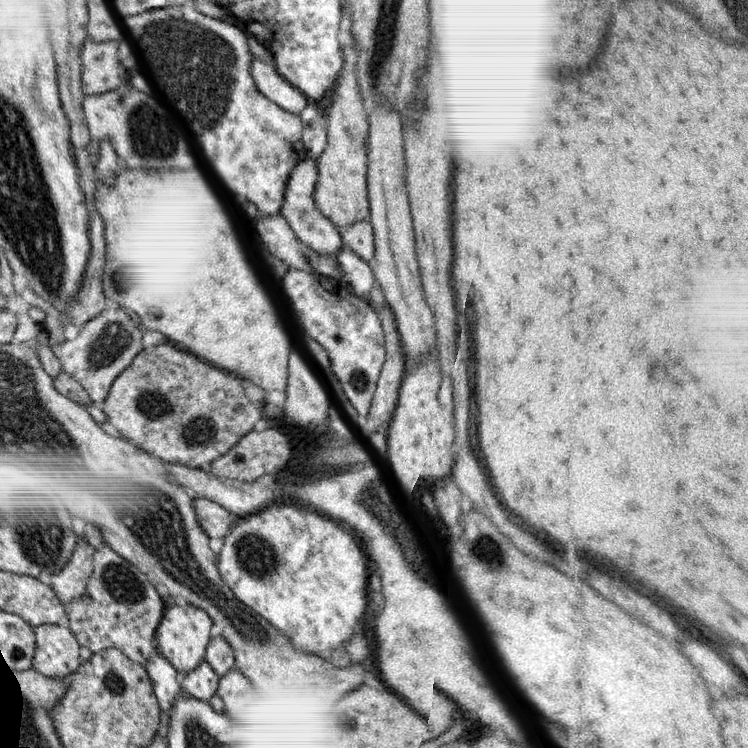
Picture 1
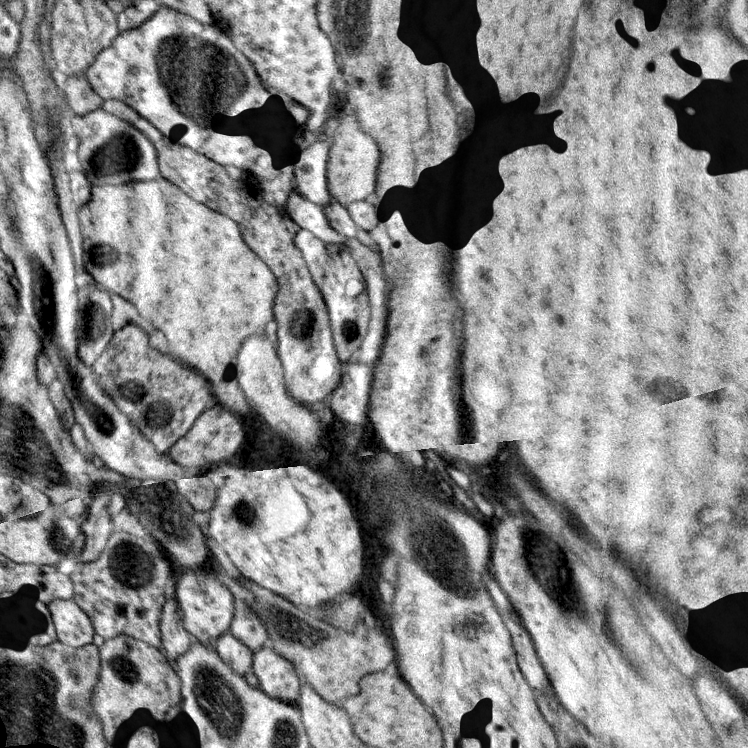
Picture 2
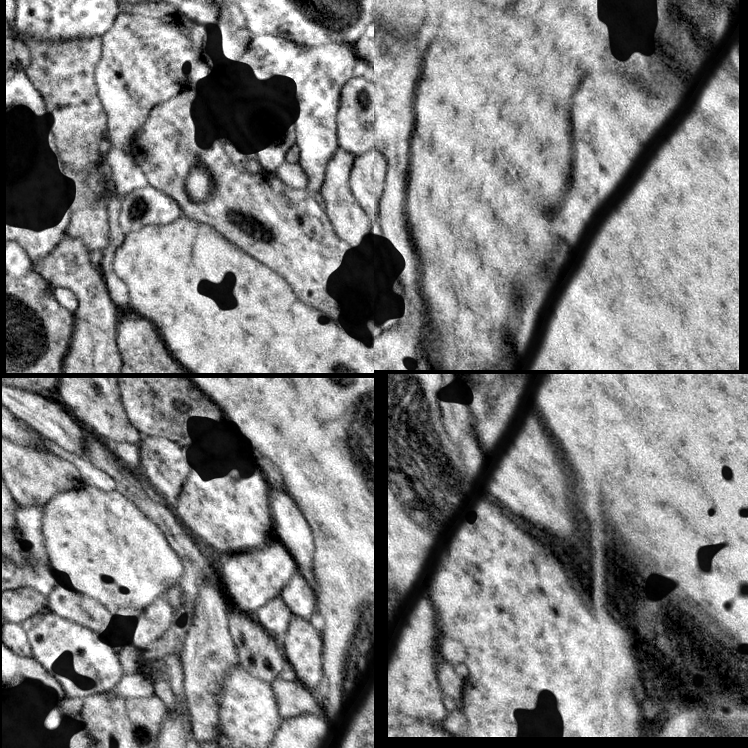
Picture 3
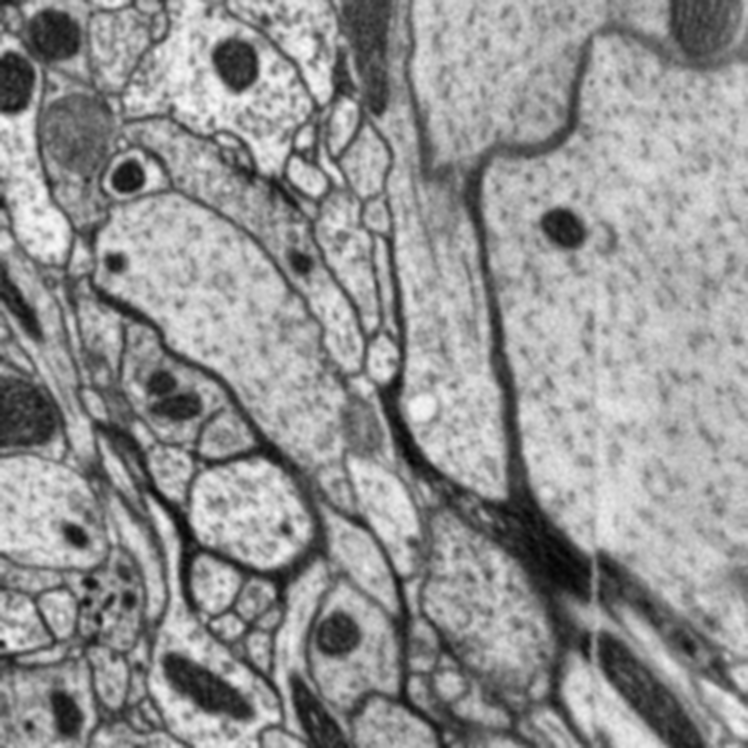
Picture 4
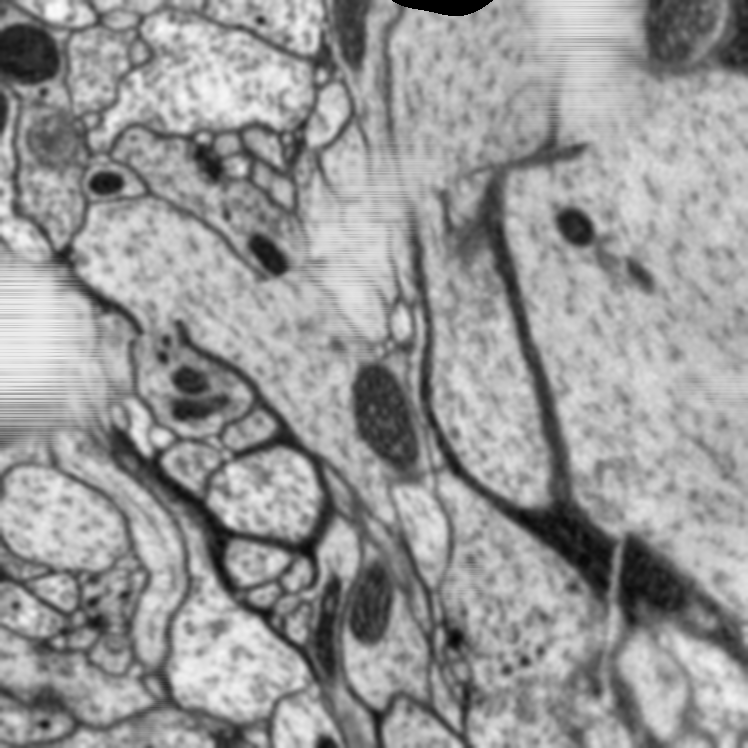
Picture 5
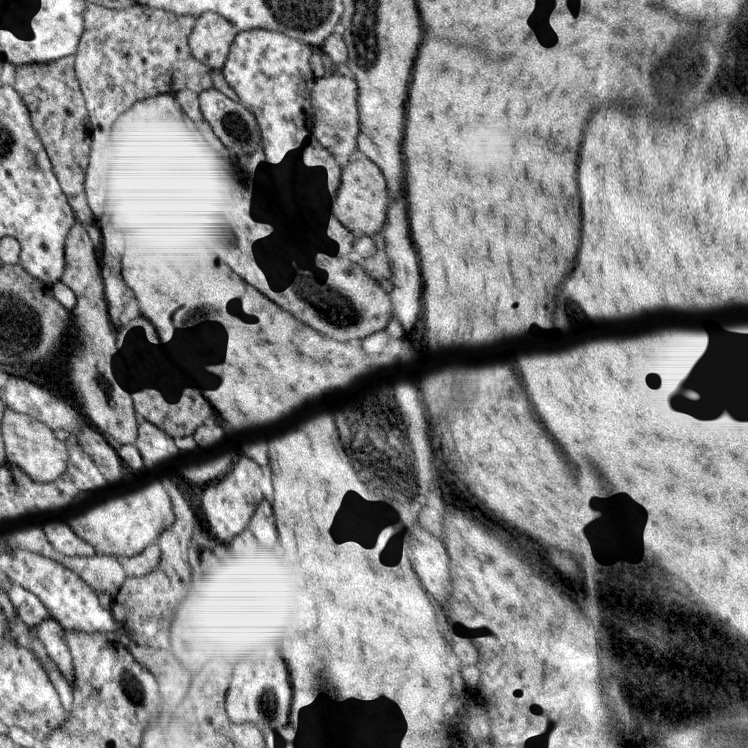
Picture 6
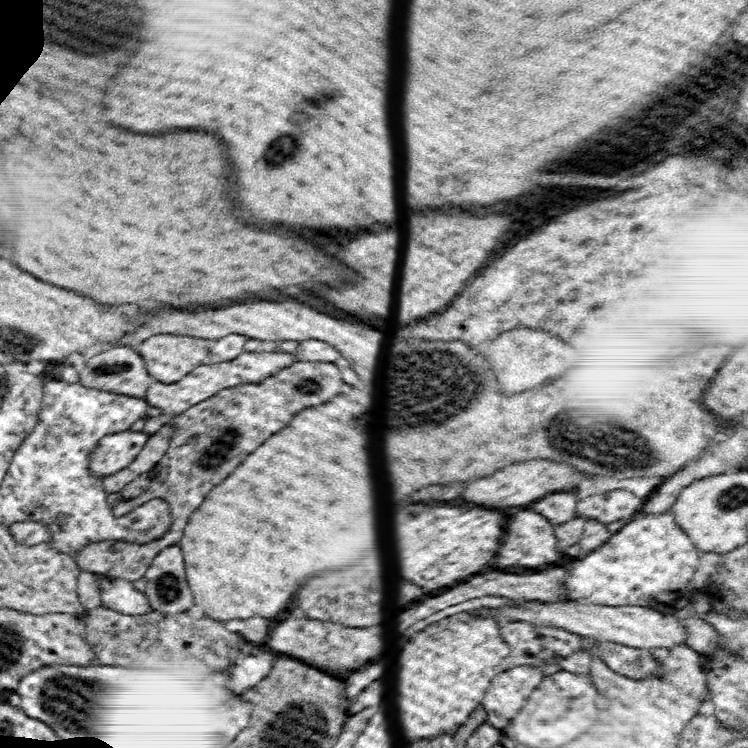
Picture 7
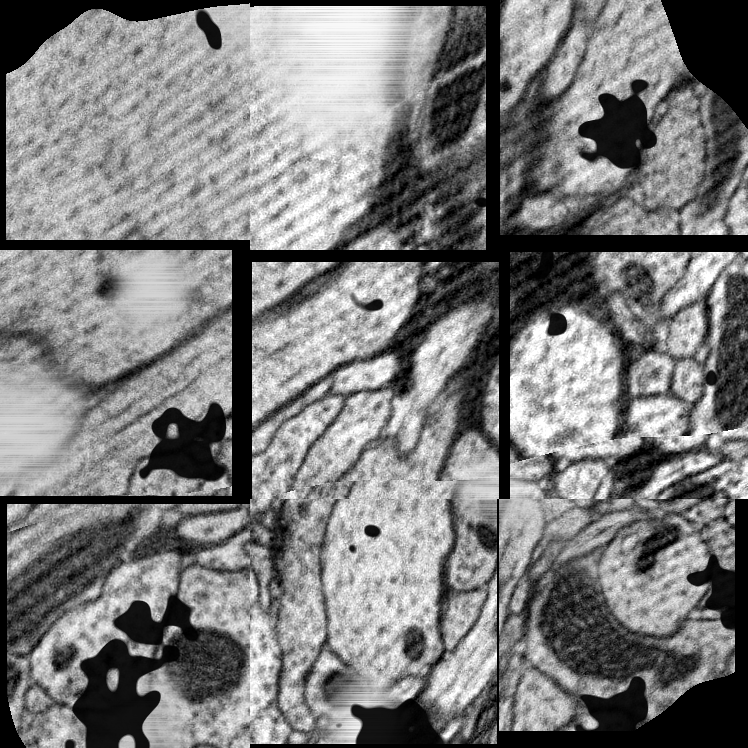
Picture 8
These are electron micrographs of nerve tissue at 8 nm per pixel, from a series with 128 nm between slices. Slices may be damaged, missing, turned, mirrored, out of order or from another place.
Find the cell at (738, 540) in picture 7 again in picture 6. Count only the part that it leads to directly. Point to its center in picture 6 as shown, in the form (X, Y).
(259, 689)

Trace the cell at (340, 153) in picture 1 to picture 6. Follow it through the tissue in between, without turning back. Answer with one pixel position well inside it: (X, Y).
(359, 207)

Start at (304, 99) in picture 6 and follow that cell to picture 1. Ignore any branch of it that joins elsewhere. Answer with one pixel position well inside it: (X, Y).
(183, 72)

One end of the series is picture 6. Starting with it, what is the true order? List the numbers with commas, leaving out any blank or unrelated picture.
6, 3, 7, 5, 4, 8, 2, 1

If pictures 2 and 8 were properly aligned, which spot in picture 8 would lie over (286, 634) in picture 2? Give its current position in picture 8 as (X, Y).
(658, 330)

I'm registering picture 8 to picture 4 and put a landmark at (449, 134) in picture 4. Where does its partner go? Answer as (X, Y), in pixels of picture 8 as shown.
(99, 413)

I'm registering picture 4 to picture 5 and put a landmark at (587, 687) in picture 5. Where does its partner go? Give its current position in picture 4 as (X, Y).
(579, 712)

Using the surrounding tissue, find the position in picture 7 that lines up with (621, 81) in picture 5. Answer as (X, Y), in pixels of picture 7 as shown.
(131, 67)

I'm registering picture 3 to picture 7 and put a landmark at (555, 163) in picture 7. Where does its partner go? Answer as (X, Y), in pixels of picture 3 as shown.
(615, 541)

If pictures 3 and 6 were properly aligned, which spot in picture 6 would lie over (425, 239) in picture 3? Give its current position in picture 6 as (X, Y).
(443, 247)

